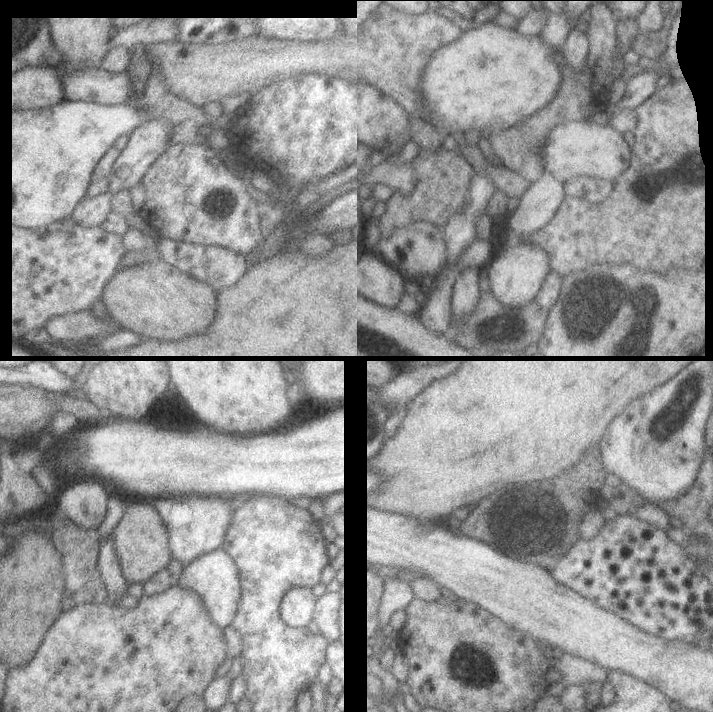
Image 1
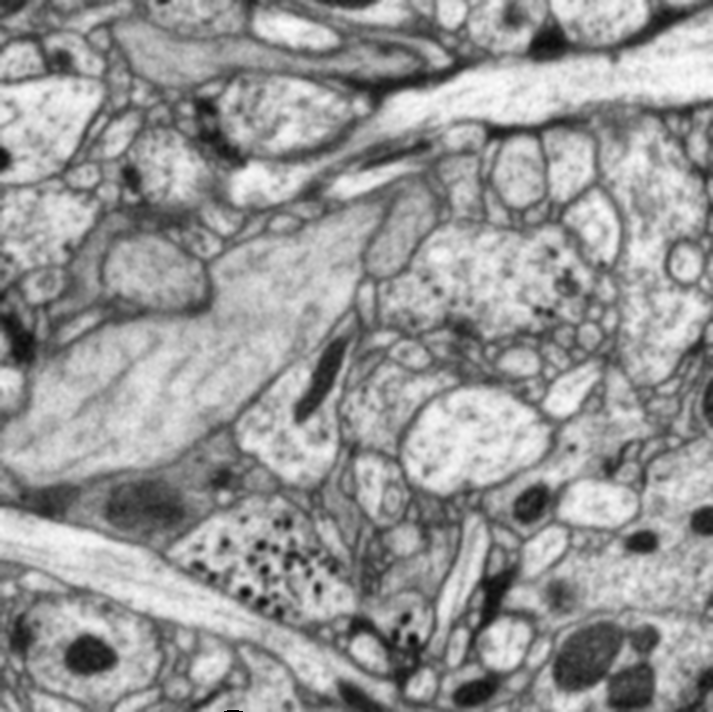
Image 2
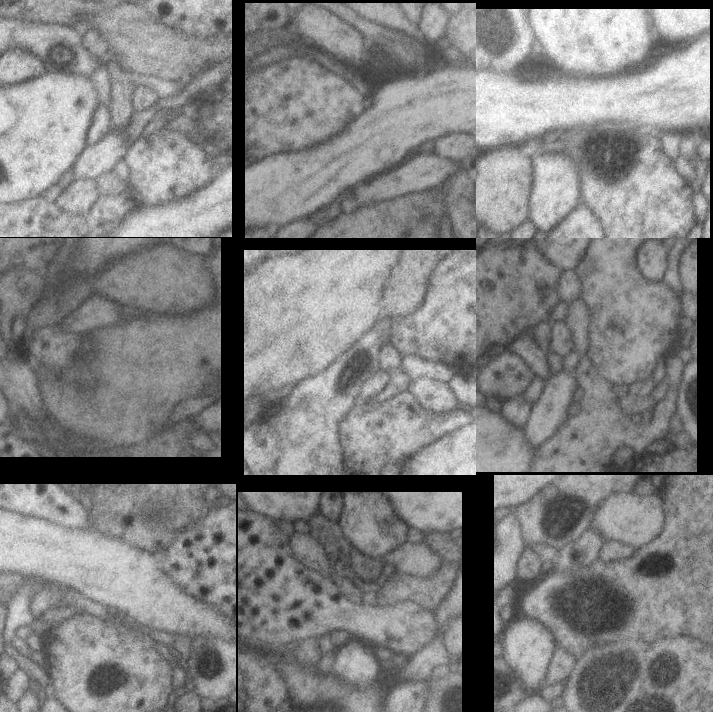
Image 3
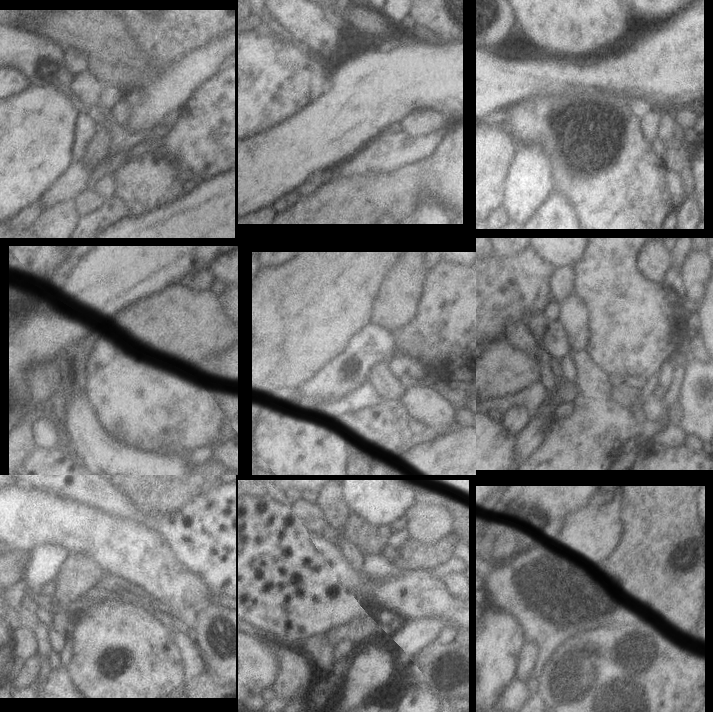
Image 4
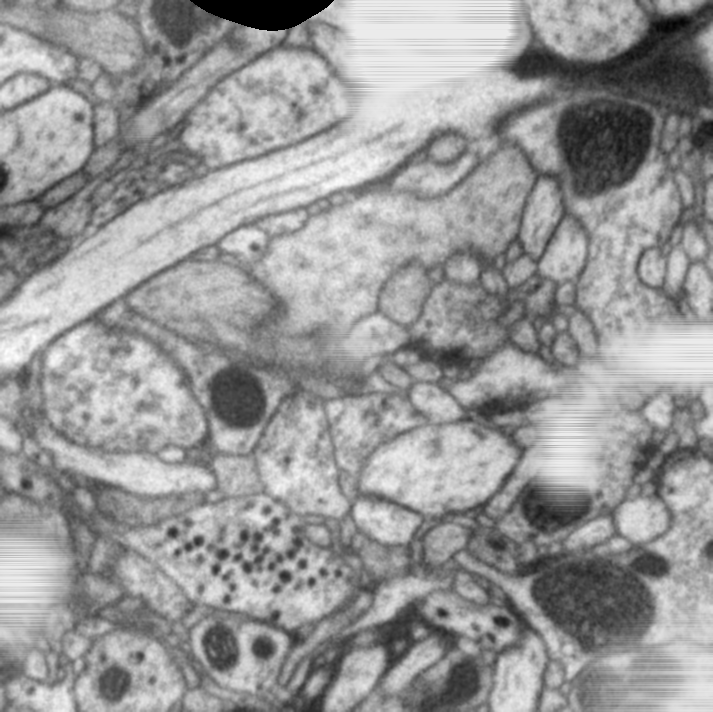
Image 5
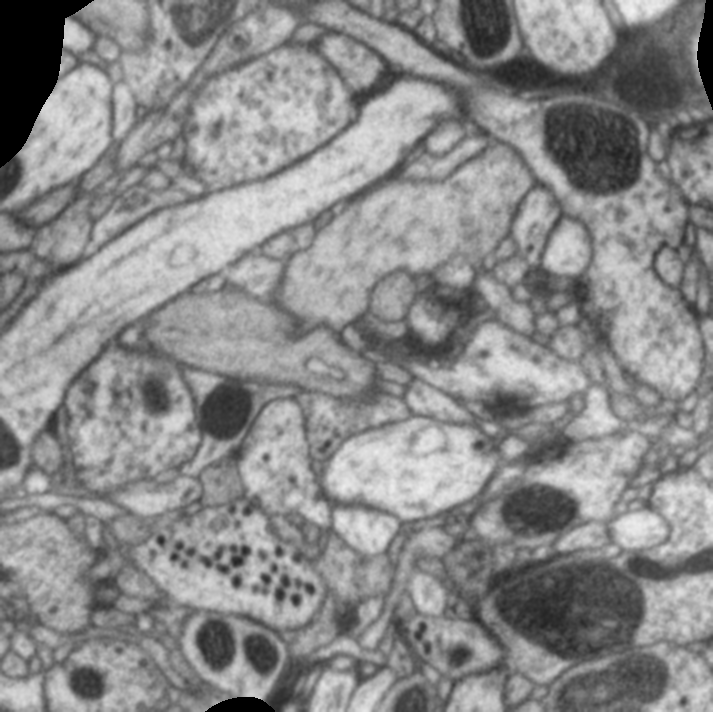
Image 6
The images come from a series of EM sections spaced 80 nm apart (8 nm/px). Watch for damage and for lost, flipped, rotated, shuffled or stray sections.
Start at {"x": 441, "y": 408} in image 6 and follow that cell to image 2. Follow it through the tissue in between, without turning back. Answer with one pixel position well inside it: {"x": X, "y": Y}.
{"x": 412, "y": 355}

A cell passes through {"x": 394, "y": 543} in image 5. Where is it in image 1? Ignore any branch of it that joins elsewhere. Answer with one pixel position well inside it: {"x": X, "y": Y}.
{"x": 378, "y": 122}

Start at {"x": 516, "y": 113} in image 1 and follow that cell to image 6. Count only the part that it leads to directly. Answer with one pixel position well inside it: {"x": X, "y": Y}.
{"x": 415, "y": 467}

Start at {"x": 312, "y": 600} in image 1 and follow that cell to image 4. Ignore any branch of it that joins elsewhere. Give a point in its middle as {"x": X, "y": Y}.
{"x": 653, "y": 261}

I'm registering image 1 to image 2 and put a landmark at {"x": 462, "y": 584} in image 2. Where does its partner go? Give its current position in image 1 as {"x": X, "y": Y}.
{"x": 470, "y": 218}

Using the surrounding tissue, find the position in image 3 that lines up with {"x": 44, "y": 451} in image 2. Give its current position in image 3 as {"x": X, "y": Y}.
{"x": 52, "y": 425}

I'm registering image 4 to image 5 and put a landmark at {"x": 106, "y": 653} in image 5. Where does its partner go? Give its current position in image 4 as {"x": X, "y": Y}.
{"x": 100, "y": 632}

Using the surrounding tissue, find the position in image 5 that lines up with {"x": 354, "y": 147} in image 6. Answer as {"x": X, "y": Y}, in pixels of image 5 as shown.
{"x": 352, "y": 141}

